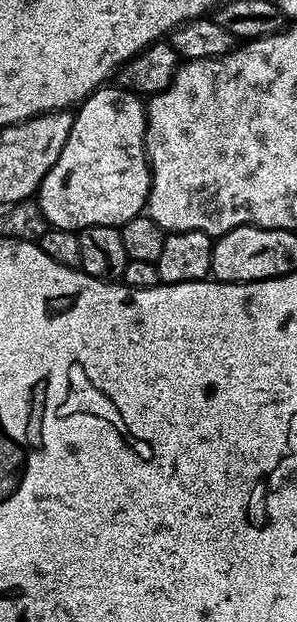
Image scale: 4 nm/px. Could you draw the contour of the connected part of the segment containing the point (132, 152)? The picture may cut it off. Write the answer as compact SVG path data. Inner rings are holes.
M102 86L81 101L76 109L71 134L51 170L43 178L35 193L38 206L47 222L54 228L66 228L77 232L91 226L112 228L131 222L142 215L149 203L149 187L153 185L153 173L149 171L149 157L145 154L145 125L147 104L136 92L120 86Z

